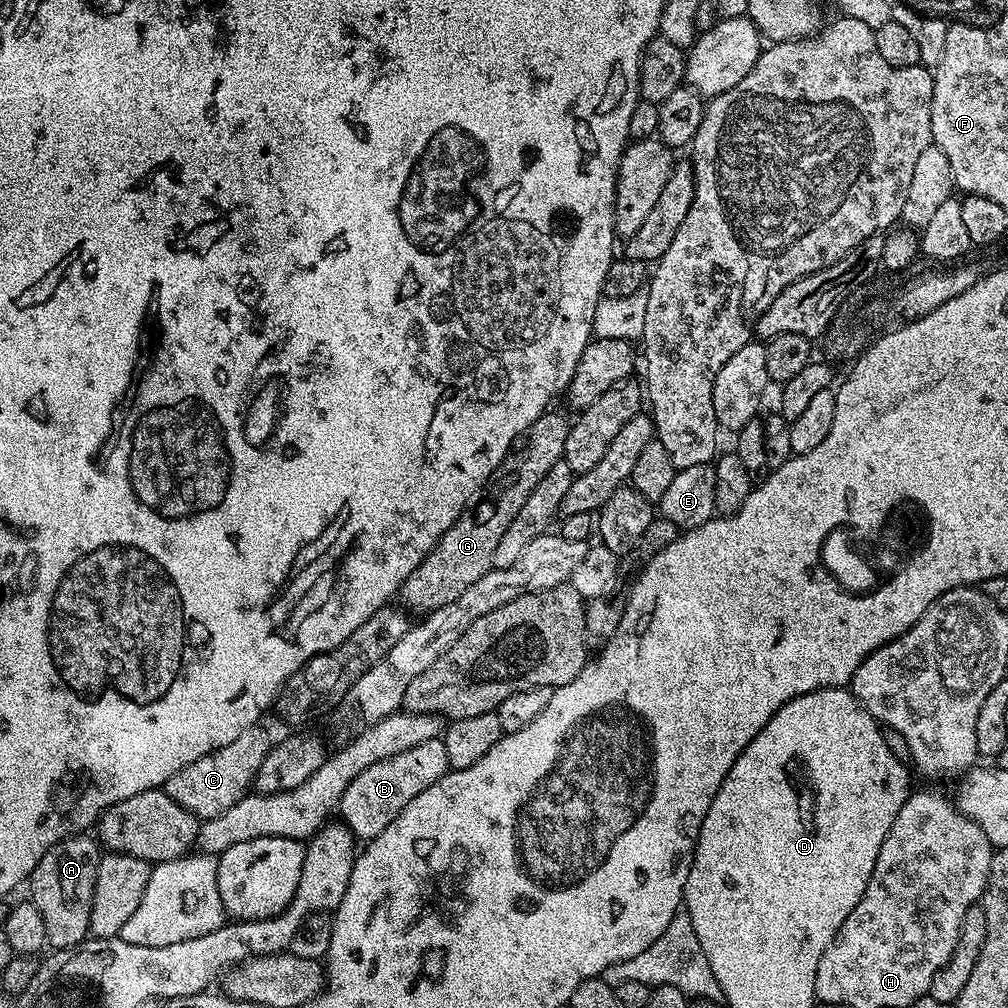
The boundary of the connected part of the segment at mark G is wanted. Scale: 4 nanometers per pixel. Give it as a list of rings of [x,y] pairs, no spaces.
[[[545,410],[532,423],[532,427],[526,433],[528,449],[512,465],[509,463],[503,469],[505,488],[493,500],[484,500],[476,509],[473,507],[459,516],[450,526],[450,530],[446,530],[446,534],[440,536],[436,547],[428,553],[425,560],[420,562],[414,574],[406,578],[398,596],[399,599],[404,599],[403,607],[409,613],[427,614],[454,602],[454,598],[460,597],[469,586],[474,586],[474,582],[478,582],[478,578],[482,578],[482,574],[486,574],[493,568],[494,550],[498,550],[498,542],[502,542],[502,534],[510,530],[510,522],[518,518],[518,510],[522,510],[526,498],[534,494],[538,482],[546,478],[550,466],[564,459],[570,420],[567,420],[562,413],[552,411]]]

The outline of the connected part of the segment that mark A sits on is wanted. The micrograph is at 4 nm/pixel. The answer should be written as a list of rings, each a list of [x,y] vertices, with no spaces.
[[[73,834],[59,840],[34,866],[30,877],[30,903],[42,914],[46,925],[47,947],[52,950],[76,950],[89,939],[90,906],[94,898],[96,867],[100,865],[102,848],[88,834]]]

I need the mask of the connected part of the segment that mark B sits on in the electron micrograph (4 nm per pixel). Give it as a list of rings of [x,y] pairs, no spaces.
[[[443,739],[422,742],[422,746],[414,746],[414,750],[406,750],[402,754],[394,754],[394,758],[386,758],[382,762],[374,762],[352,782],[346,786],[346,794],[342,794],[338,809],[343,823],[348,825],[352,835],[361,841],[367,842],[372,837],[382,834],[398,814],[422,790],[426,790],[434,782],[438,782],[449,771],[448,759],[446,758],[446,746]]]

